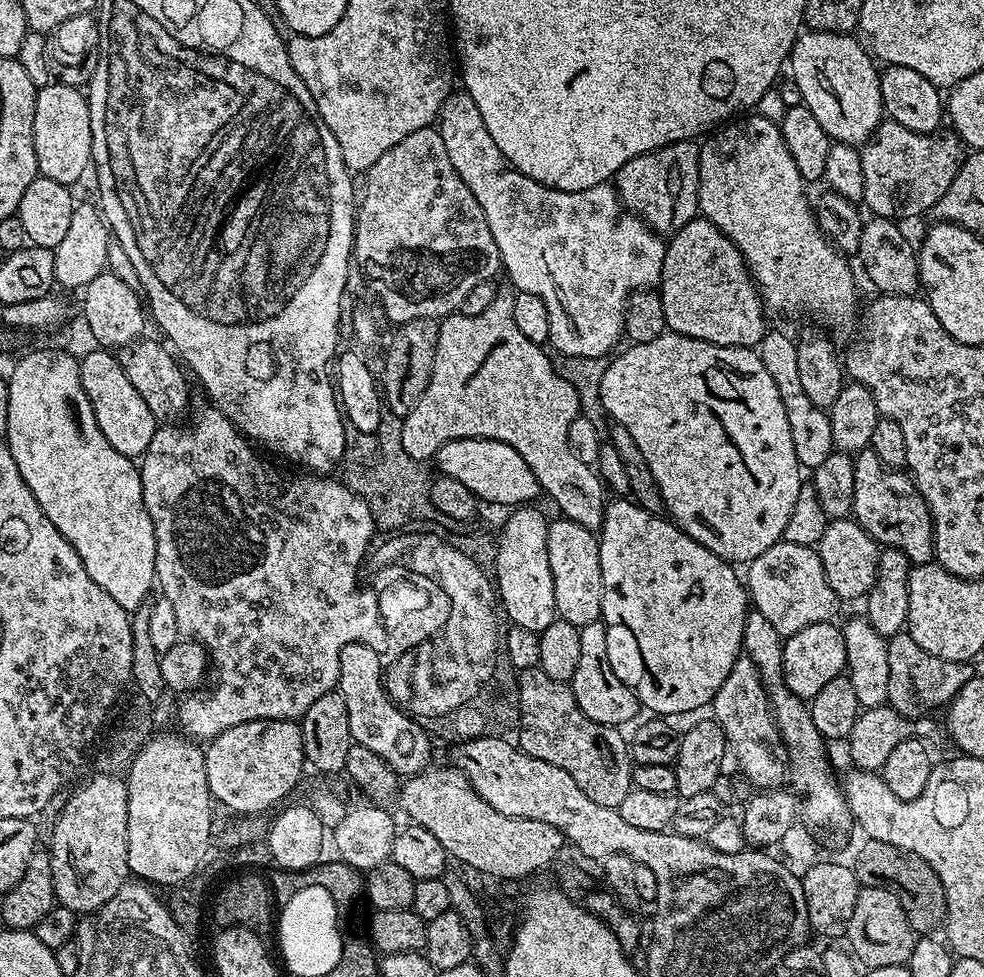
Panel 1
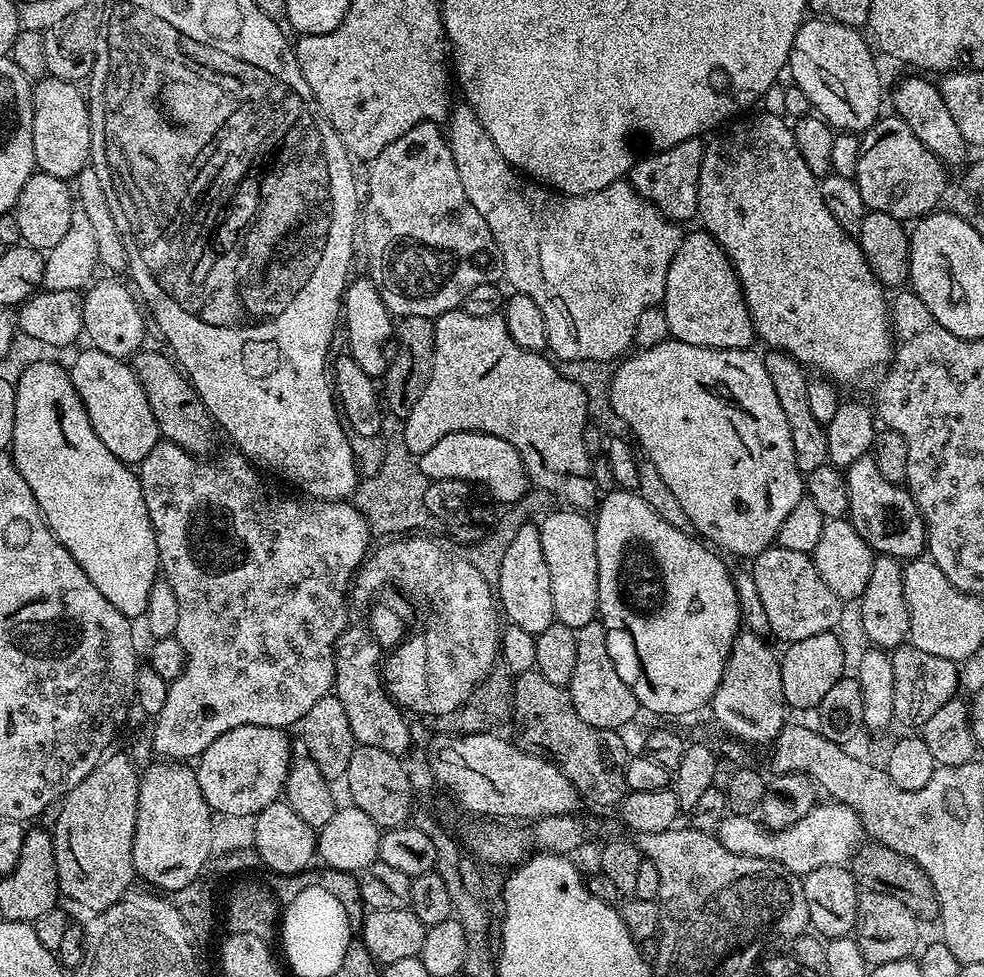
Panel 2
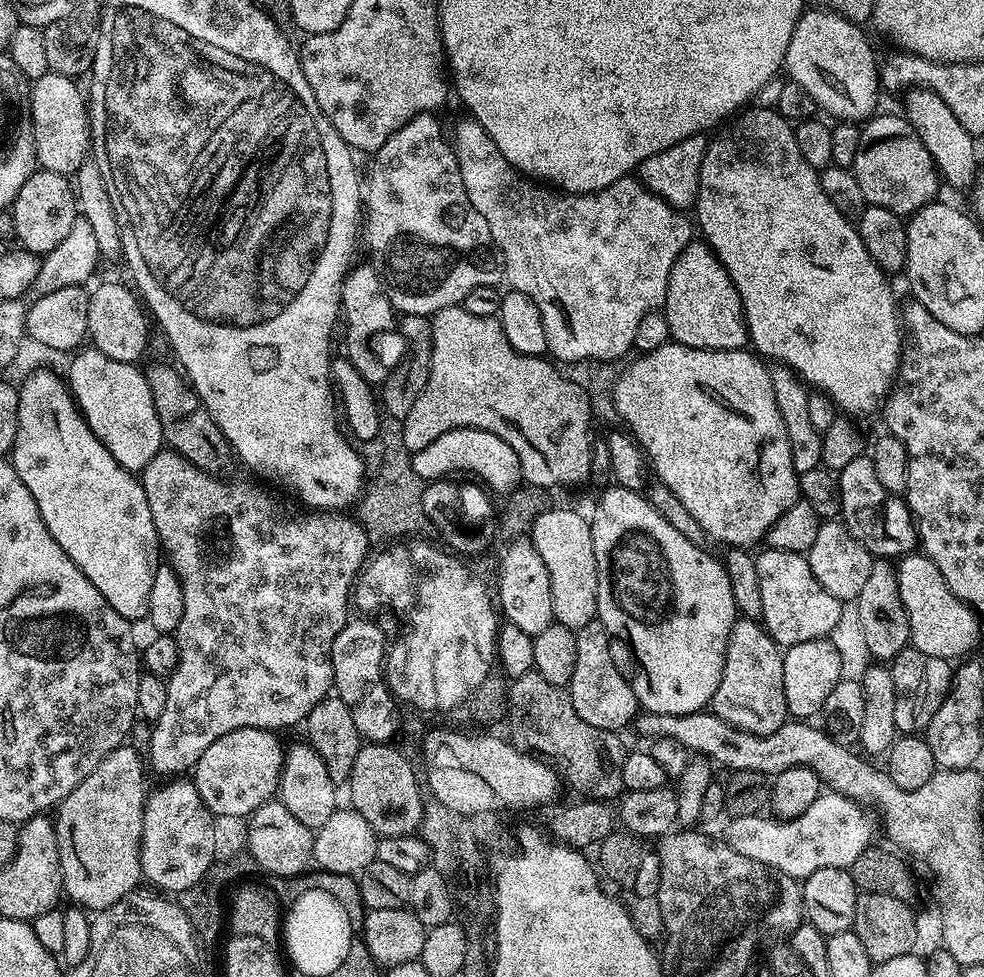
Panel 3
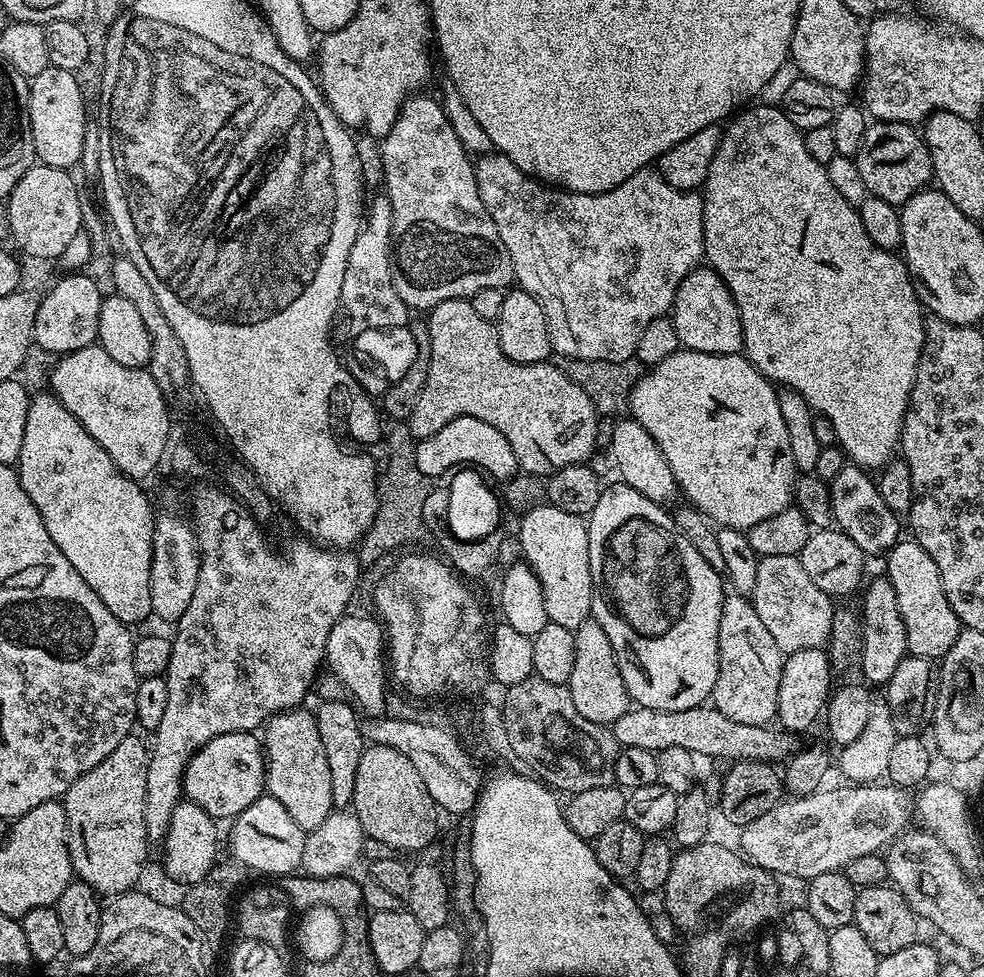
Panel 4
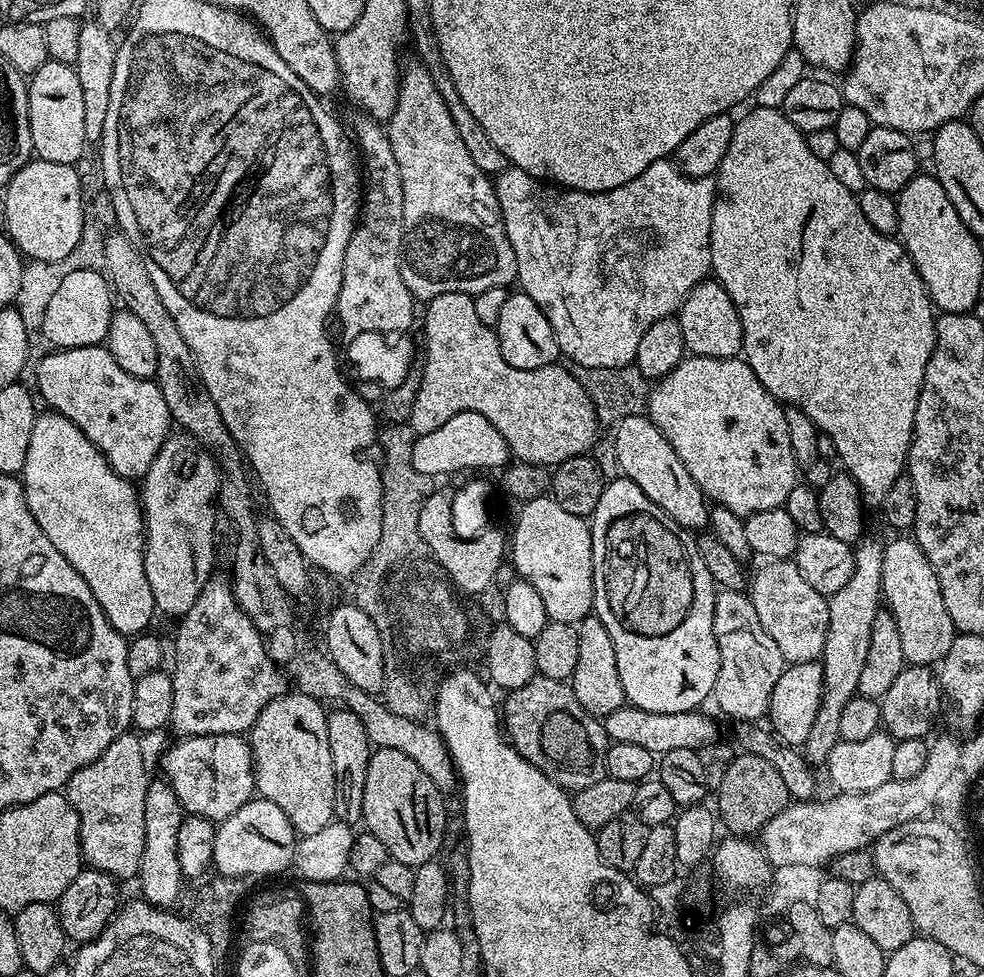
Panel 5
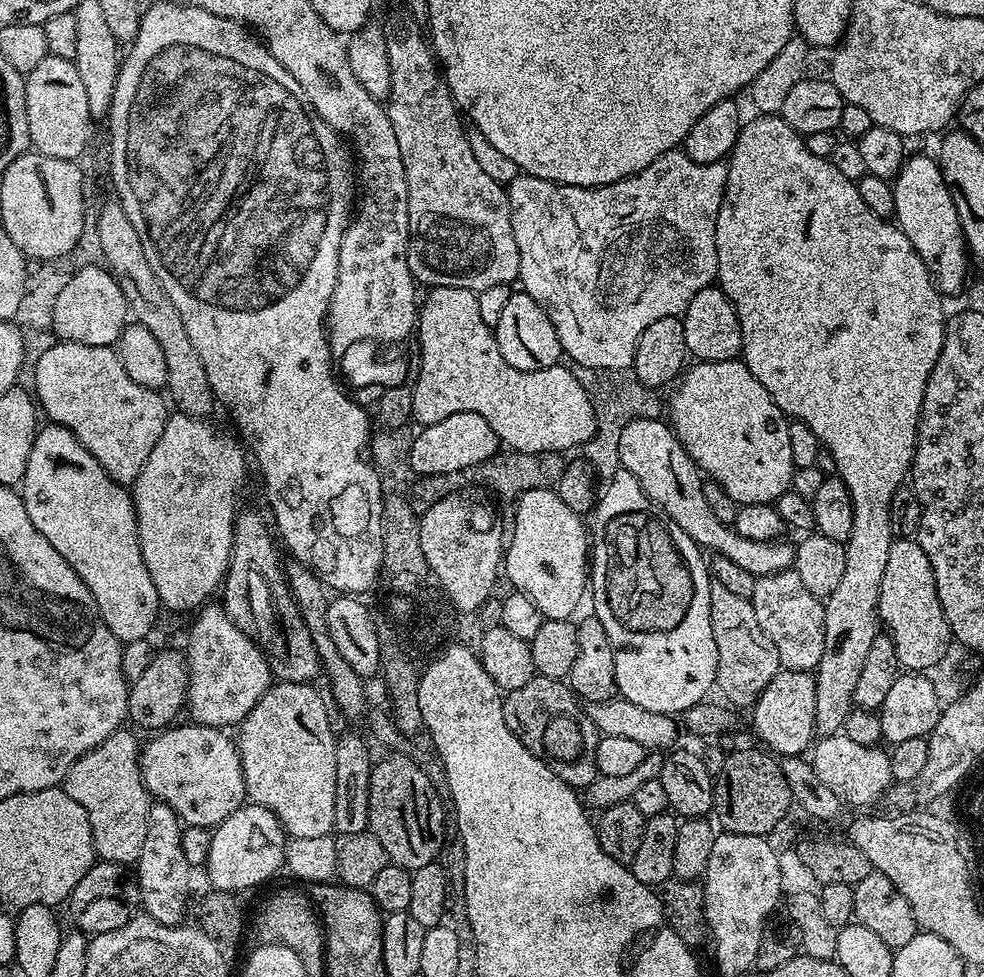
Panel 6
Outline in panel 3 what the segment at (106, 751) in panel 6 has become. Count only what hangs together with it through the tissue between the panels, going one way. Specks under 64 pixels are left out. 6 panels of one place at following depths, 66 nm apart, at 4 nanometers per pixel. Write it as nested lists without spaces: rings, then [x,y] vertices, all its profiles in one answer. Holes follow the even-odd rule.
[[[121,746],[116,748],[110,754],[106,754],[106,758],[102,758],[102,762],[98,762],[98,766],[86,778],[82,778],[82,782],[78,782],[78,786],[74,786],[74,790],[70,790],[70,794],[58,805],[58,811],[54,816],[56,826],[56,837],[58,838],[58,858],[62,862],[62,878],[64,879],[64,892],[66,893],[73,905],[79,906],[85,910],[91,910],[97,913],[103,908],[114,906],[114,902],[118,902],[124,896],[131,896],[137,891],[136,883],[141,883],[142,873],[140,871],[140,843],[142,842],[142,830],[144,829],[144,802],[146,799],[146,791],[144,792],[144,768],[146,772],[146,760],[143,755],[140,756],[134,749],[129,746]]]

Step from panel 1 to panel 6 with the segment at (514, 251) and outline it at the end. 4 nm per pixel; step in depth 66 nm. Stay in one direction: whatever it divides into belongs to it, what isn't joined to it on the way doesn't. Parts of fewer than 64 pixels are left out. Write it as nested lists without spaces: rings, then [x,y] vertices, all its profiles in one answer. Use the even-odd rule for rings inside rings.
[[[673,150],[654,158],[654,162],[646,166],[646,170],[597,188],[555,184],[537,176],[523,174],[514,177],[506,185],[510,206],[510,226],[514,226],[514,242],[518,242],[518,254],[520,255],[519,287],[546,310],[550,322],[554,322],[554,330],[560,339],[563,355],[567,359],[569,356],[572,364],[581,364],[591,368],[631,369],[638,338],[642,338],[646,326],[658,322],[658,318],[683,317],[684,311],[690,306],[690,298],[694,298],[698,290],[713,287],[718,270],[718,246],[716,245],[718,210],[722,206],[727,173],[727,163],[699,164],[691,160],[683,150]]]

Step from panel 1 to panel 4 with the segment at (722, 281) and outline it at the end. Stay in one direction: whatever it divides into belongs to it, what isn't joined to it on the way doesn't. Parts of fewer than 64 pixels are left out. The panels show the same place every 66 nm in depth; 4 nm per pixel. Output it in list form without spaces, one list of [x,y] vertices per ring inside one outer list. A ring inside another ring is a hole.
[[[697,266],[678,286],[678,294],[672,303],[670,319],[678,330],[681,345],[690,352],[726,354],[735,356],[744,347],[742,318],[732,297],[732,291],[722,282],[714,269]]]

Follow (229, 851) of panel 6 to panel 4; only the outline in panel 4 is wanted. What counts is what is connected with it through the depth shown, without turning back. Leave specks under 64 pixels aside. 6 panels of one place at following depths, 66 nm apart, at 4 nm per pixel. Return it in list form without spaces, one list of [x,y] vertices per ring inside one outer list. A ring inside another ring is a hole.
[[[267,794],[259,796],[250,806],[246,806],[246,810],[242,810],[242,814],[238,814],[231,821],[232,833],[226,836],[226,844],[232,847],[231,859],[239,864],[243,864],[245,868],[253,873],[261,872],[261,877],[276,878],[272,876],[281,876],[287,878],[297,871],[302,865],[302,850],[304,849],[305,829],[298,826],[298,822],[294,822],[294,818],[290,818],[290,814],[286,814],[286,806],[282,806],[282,802],[278,802]]]

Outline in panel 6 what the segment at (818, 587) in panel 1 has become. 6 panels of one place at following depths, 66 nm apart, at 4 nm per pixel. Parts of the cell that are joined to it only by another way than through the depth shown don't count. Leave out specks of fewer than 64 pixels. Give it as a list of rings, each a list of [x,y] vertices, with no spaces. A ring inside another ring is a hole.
[[[796,571],[759,577],[751,602],[754,615],[758,618],[758,626],[766,630],[766,638],[770,638],[770,642],[774,642],[774,650],[778,650],[781,669],[812,672],[819,668],[822,650],[826,650],[824,600],[806,590]]]

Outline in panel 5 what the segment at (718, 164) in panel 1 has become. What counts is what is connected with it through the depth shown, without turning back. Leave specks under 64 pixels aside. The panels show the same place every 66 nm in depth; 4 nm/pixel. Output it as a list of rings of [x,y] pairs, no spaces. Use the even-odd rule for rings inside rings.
[[[756,106],[753,107],[753,109],[753,112],[748,112],[744,117],[739,117],[739,119],[736,120],[734,134],[730,138],[730,146],[726,146],[726,154],[720,163],[720,171],[715,173],[714,176],[716,181],[716,201],[714,202],[714,214],[710,218],[711,275],[719,280],[721,286],[726,290],[726,294],[730,294],[730,298],[738,310],[740,321],[742,322],[742,334],[744,335],[742,358],[750,366],[750,370],[754,370],[758,382],[762,382],[762,386],[766,386],[766,390],[770,390],[770,394],[776,397],[781,404],[802,409],[806,414],[806,418],[810,418],[810,422],[814,422],[819,431],[830,434],[830,438],[834,438],[836,460],[839,461],[839,463],[844,463],[841,464],[843,471],[854,478],[854,482],[860,487],[861,497],[863,497],[867,503],[869,500],[870,503],[880,506],[883,505],[890,486],[894,486],[894,482],[898,477],[905,475],[906,472],[908,451],[910,450],[912,431],[914,430],[914,410],[918,406],[918,394],[922,390],[922,382],[926,374],[926,362],[930,362],[930,354],[936,345],[936,318],[938,312],[931,298],[928,296],[926,286],[922,282],[922,278],[918,274],[918,270],[914,266],[910,254],[904,249],[904,245],[900,243],[895,235],[874,230],[874,226],[870,226],[870,222],[866,222],[866,214],[862,214],[862,206],[860,205],[857,193],[846,190],[846,186],[842,186],[842,182],[838,182],[838,178],[834,178],[834,174],[831,172],[826,160],[814,158],[814,153],[810,151],[805,133],[801,132],[798,126],[794,126],[794,122],[790,122],[790,118],[786,118],[783,111],[779,108],[761,108]]]

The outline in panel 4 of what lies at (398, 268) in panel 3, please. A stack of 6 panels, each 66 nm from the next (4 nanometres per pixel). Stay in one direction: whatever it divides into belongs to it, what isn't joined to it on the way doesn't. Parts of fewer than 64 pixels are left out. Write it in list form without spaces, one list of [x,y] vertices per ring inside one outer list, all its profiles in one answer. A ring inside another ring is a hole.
[[[424,95],[409,96],[402,106],[390,134],[382,137],[381,144],[384,145],[380,148],[380,160],[384,163],[385,189],[383,188],[383,191],[392,207],[392,235],[394,237],[392,277],[394,278],[394,290],[398,290],[398,298],[402,298],[402,302],[409,310],[416,310],[416,308],[431,310],[434,306],[438,306],[447,300],[471,298],[478,290],[486,290],[487,288],[507,289],[514,280],[510,254],[506,254],[506,246],[502,246],[502,238],[498,238],[498,226],[494,226],[494,218],[490,218],[486,206],[482,206],[482,198],[478,194],[476,165],[473,157],[462,146],[462,142],[458,142],[458,134],[454,134],[454,126],[450,126],[450,118],[446,118],[443,103],[439,99],[431,100],[430,97]]]

